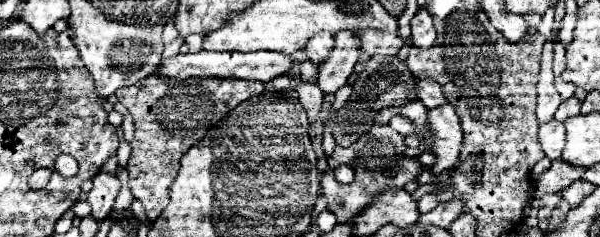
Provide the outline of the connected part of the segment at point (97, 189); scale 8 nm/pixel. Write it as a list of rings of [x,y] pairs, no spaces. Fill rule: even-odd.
[[[97,172],[93,176],[93,188],[89,192],[89,198],[87,202],[91,204],[93,208],[93,216],[95,220],[105,220],[111,210],[113,210],[113,202],[117,198],[117,192],[119,192],[119,180],[117,176],[113,174],[107,174],[107,172]]]

